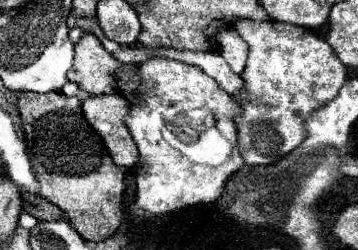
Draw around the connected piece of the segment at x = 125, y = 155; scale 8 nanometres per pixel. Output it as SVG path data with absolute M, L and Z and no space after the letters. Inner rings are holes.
M111 93L87 97L81 107L89 125L105 141L113 161L123 167L133 167L137 163L139 151L123 123L123 117L129 111L129 103L123 99L123 95Z

